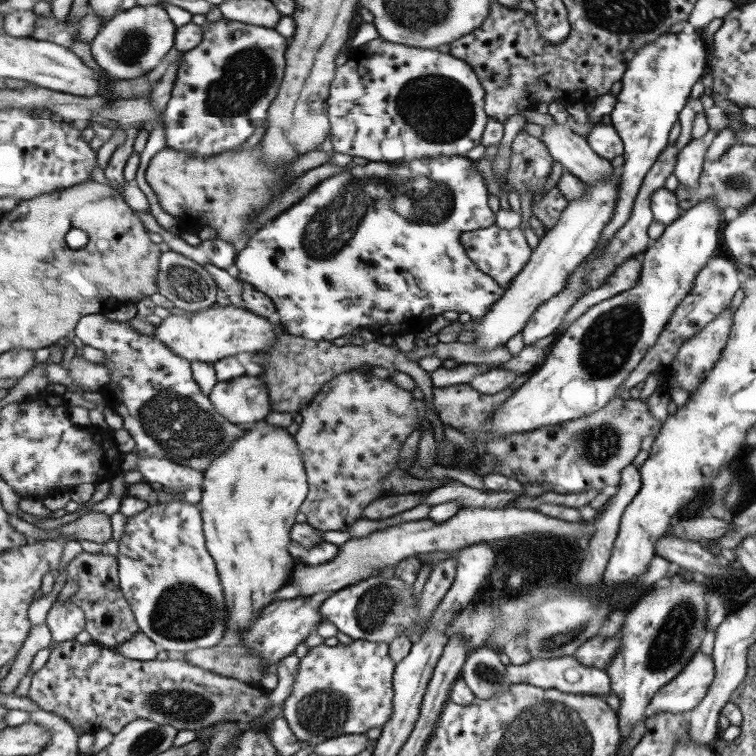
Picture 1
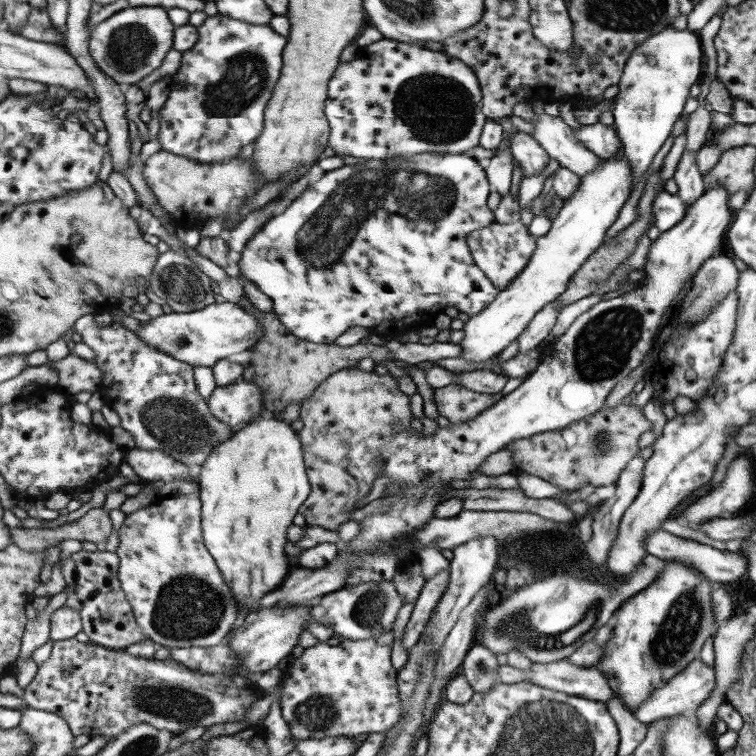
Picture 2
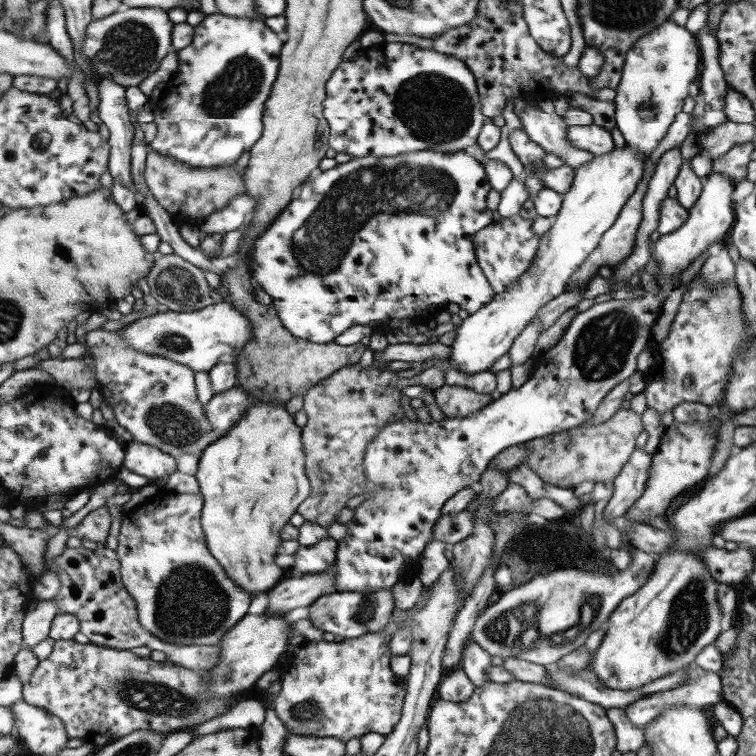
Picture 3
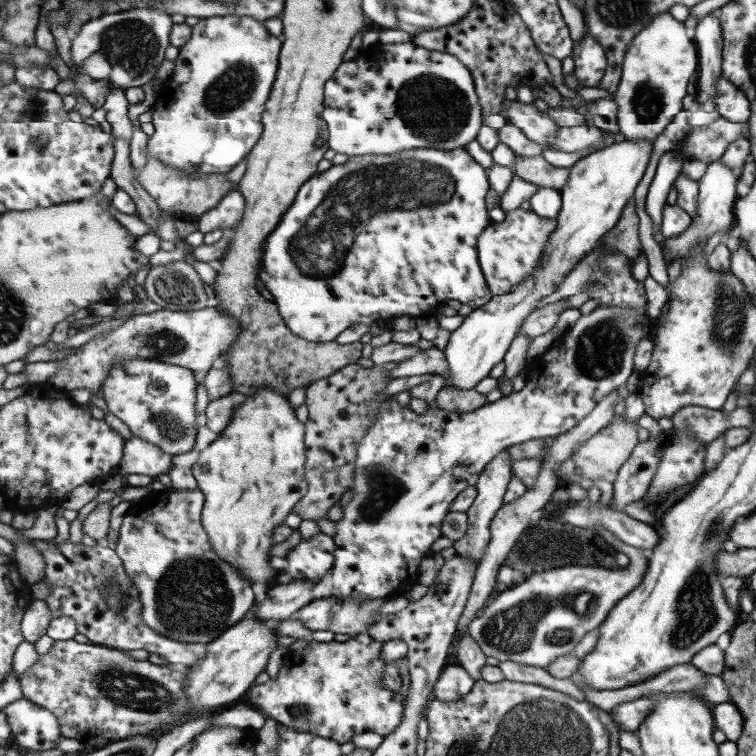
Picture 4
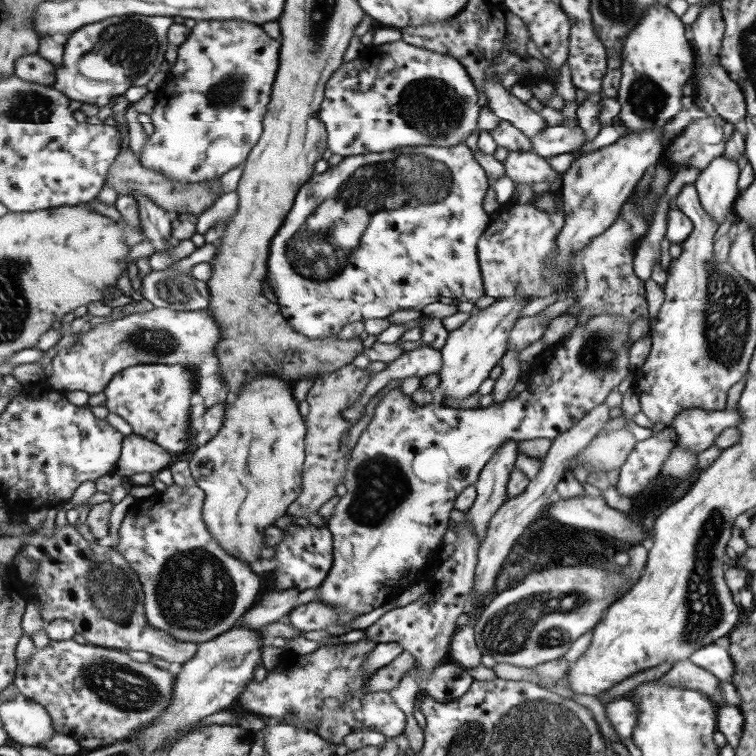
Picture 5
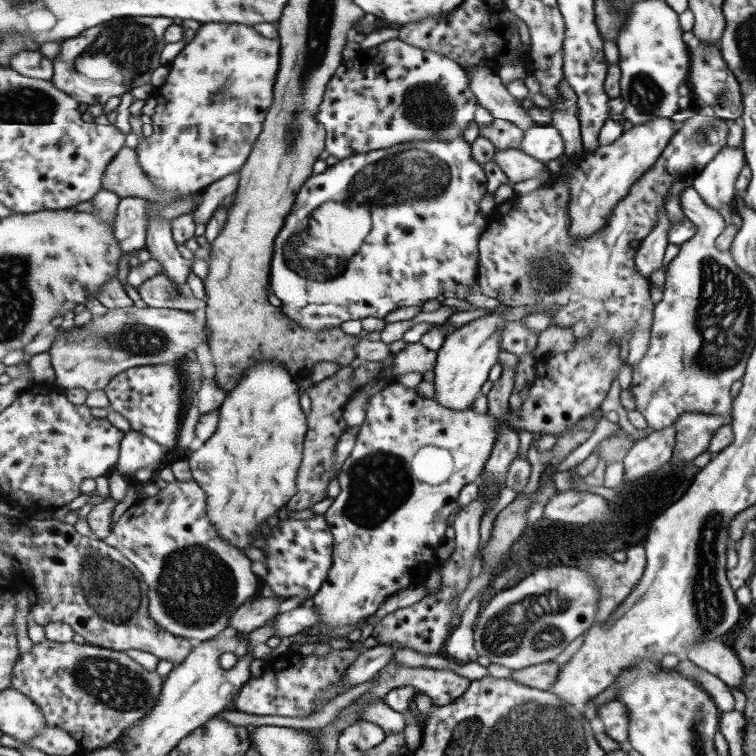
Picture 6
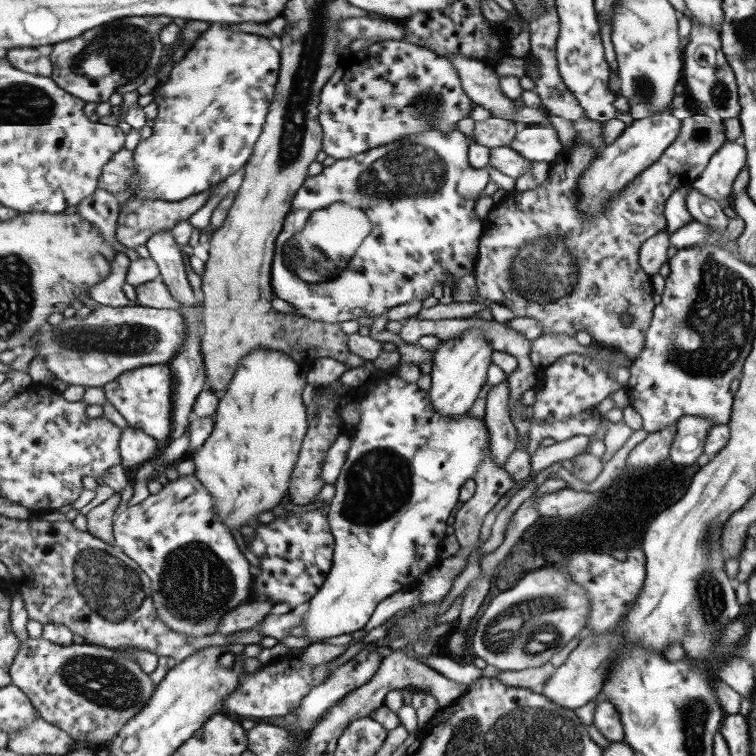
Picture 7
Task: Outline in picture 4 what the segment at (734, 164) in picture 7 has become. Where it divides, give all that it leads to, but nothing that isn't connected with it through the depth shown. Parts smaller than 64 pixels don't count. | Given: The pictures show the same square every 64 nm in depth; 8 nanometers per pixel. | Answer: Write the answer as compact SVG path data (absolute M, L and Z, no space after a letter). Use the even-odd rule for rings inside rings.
M715 161L708 165L706 173L698 180L699 195L698 210L696 210L698 214L691 218L690 226L682 234L678 234L674 238L666 238L660 244L662 252L666 252L670 262L673 262L675 256L680 256L681 260L684 260L684 257L690 255L692 249L698 247L700 241L708 240L715 232L720 232L721 230L729 232L733 229L735 222L734 205L738 199L736 182L739 180L739 175L738 172L734 172L734 169L720 161Z

